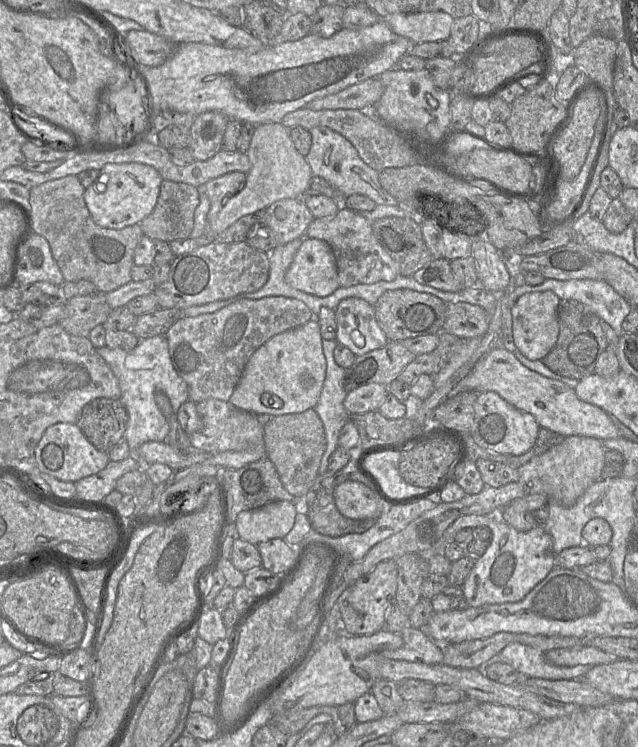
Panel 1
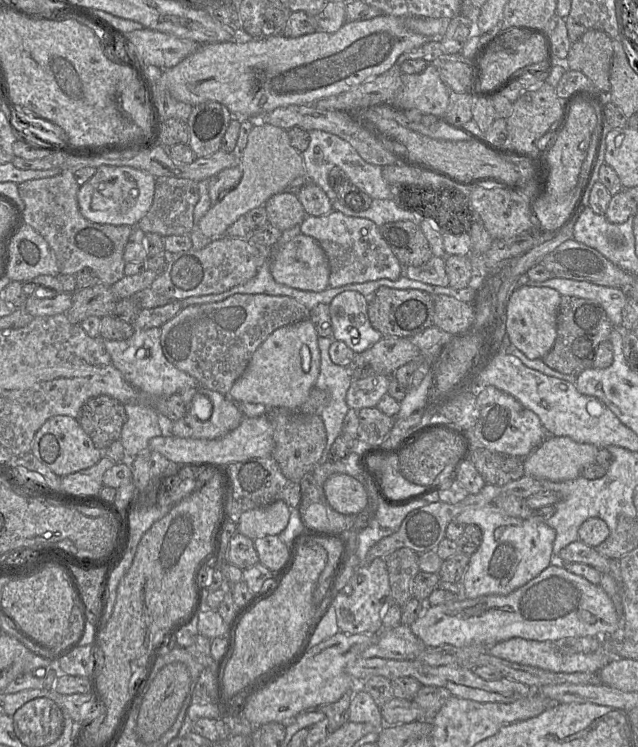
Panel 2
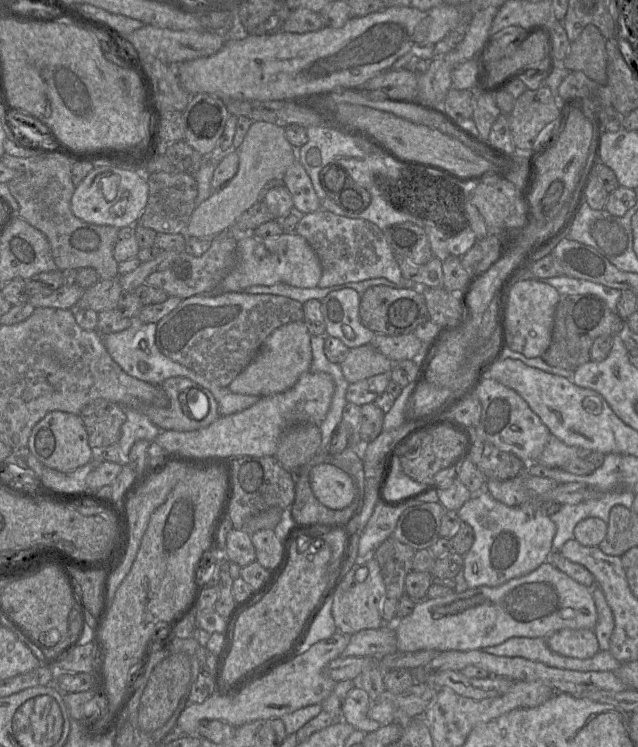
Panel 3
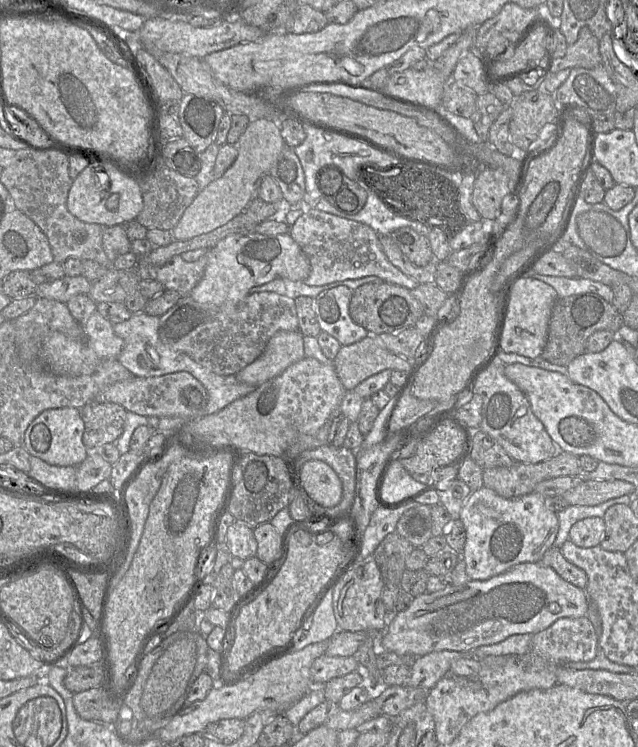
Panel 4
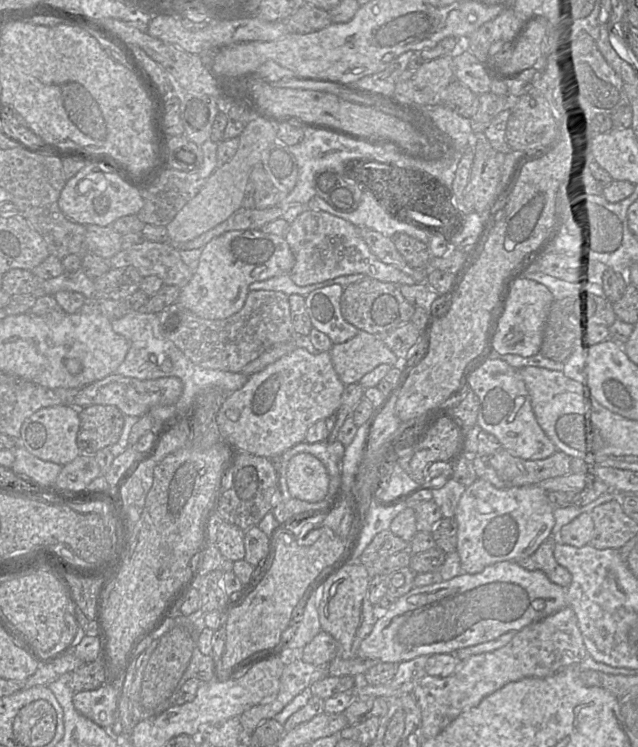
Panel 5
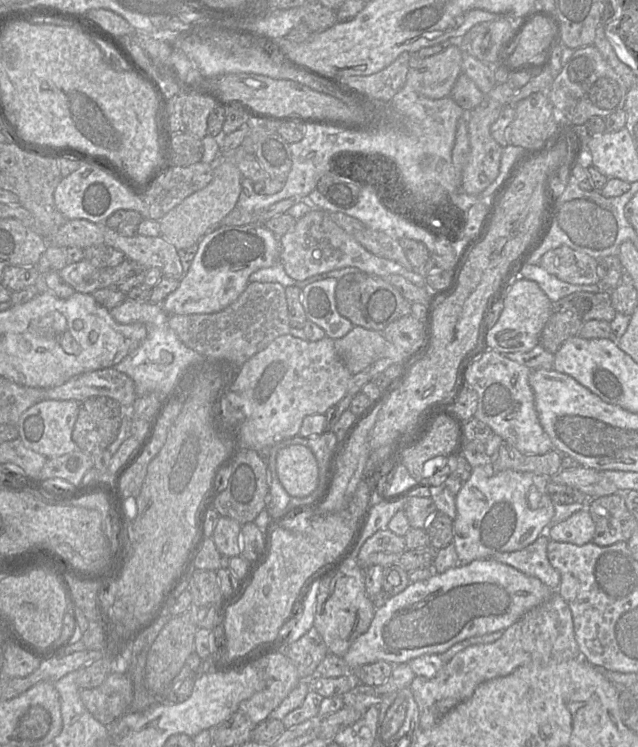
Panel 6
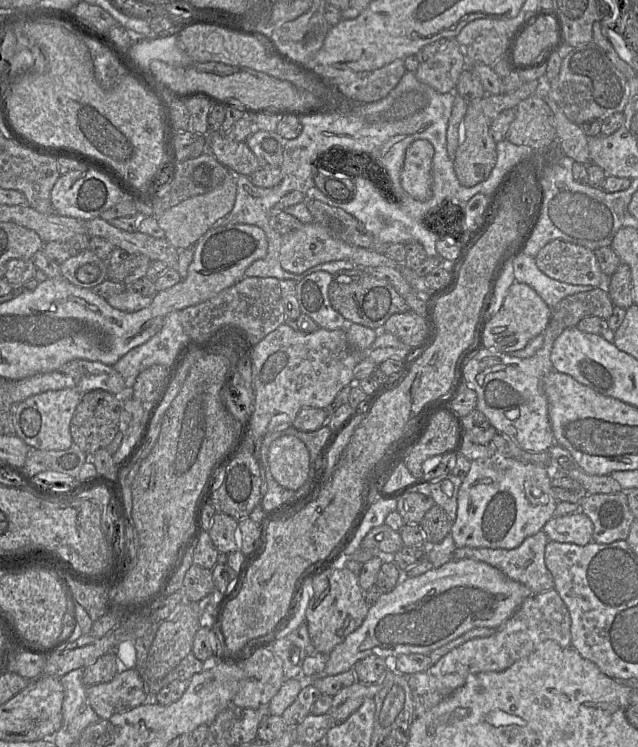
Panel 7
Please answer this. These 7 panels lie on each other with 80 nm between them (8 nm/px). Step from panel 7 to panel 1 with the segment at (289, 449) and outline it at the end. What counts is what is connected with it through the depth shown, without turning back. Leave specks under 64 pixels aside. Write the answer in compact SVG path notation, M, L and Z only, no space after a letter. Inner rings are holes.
M346 480L334 489L338 511L354 520L377 520L387 507L386 503L370 487L354 480Z

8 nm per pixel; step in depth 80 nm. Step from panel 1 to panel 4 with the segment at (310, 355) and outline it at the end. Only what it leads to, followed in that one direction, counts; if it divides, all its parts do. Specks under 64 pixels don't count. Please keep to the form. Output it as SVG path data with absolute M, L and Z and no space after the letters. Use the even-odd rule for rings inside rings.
M279 331L267 342L261 355L235 374L236 379L258 387L305 358L304 336L297 331Z

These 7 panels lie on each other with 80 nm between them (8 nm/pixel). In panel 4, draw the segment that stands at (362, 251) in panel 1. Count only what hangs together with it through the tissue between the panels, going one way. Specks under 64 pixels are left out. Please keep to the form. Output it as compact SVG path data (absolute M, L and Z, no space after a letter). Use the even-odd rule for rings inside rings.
M315 208L306 211L289 228L289 235L299 245L310 263L310 274L303 281L308 286L322 286L336 281L376 276L384 283L408 290L419 283L403 274L384 254L378 234L368 225L341 218Z

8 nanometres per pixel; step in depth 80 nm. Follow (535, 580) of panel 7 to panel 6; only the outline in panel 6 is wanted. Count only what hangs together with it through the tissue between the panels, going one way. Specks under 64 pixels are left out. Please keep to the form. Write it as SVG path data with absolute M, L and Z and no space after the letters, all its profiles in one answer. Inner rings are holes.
M541 534L533 543L521 550L497 553L489 559L511 566L525 575L536 577L547 587L556 591L561 576L547 557L547 546L550 541L546 534Z

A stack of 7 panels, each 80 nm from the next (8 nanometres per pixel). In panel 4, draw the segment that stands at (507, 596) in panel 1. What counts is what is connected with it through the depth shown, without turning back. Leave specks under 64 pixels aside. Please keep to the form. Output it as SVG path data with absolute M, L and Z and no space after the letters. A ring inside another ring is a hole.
M485 486L470 494L461 509L459 519L466 531L462 557L466 564L466 573L471 580L490 579L520 563L540 563L545 552L554 545L559 528L557 513L546 506L545 497L540 494L532 492L507 499Z

